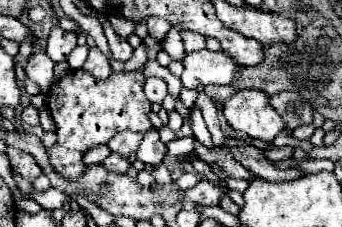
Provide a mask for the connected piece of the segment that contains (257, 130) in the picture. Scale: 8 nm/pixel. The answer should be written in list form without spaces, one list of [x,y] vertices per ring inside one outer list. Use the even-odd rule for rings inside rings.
[[[241,89],[225,101],[223,115],[235,131],[243,131],[251,139],[271,145],[287,125],[267,101],[269,97],[265,91]]]

